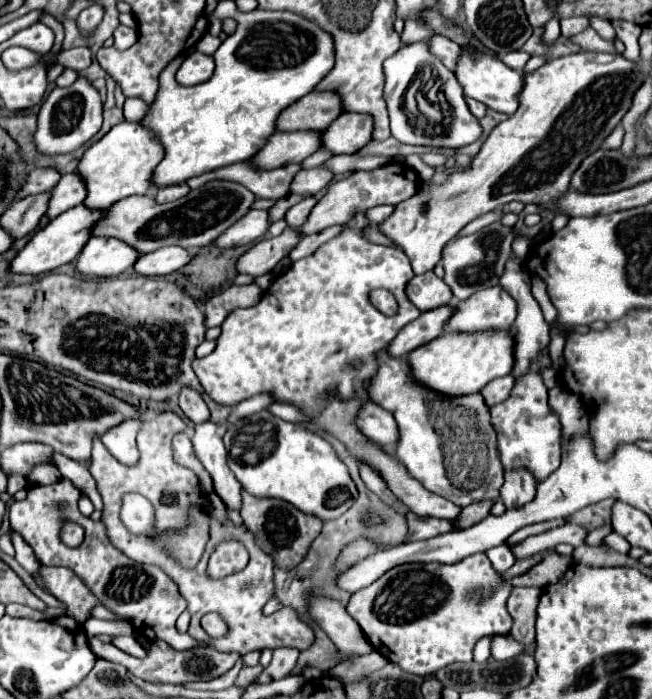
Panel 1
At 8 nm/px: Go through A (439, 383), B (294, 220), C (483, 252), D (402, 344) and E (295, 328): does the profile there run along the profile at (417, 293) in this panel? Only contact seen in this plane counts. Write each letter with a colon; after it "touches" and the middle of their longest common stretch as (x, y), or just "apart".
A: apart
B: apart
C: touches (450, 288)
D: touches (436, 307)
E: touches (409, 298)

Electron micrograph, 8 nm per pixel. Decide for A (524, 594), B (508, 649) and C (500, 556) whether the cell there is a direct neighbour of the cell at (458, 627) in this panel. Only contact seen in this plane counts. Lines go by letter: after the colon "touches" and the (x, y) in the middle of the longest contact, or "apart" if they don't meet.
A: touches (508, 611)
B: touches (499, 635)
C: touches (492, 565)

